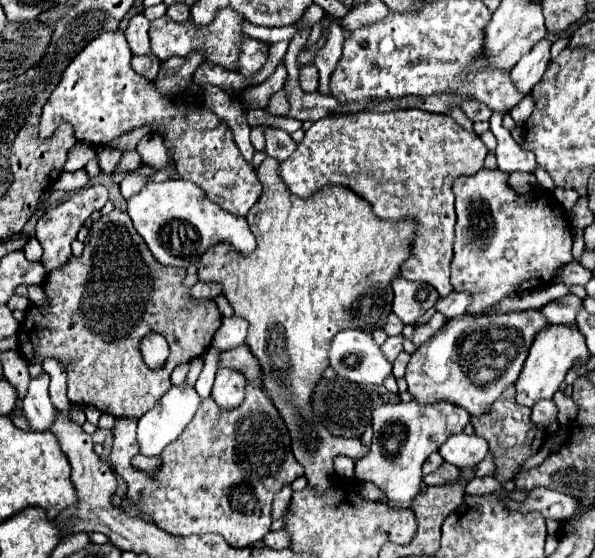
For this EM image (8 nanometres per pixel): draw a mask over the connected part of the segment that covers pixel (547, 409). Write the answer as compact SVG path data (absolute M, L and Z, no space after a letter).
M538 401L534 407L532 407L532 421L536 423L536 427L548 427L554 419L556 419L556 405L554 401Z

